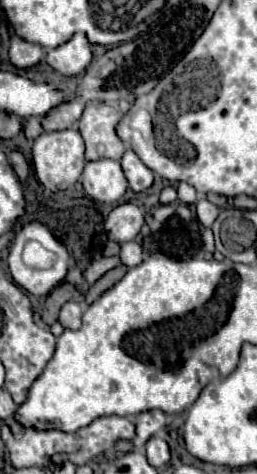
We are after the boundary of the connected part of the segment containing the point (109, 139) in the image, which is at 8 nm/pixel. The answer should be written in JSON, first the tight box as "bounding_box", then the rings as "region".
{"bounding_box":[77,101,125,161],"region":[[[89,101],[77,123],[77,129],[85,141],[85,159],[115,159],[119,161],[125,153],[125,143],[115,135],[115,125],[119,121],[115,107],[107,103]]]}

